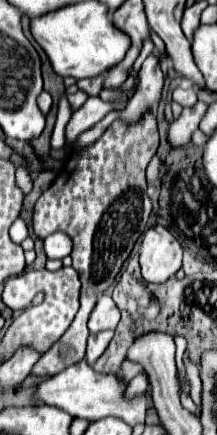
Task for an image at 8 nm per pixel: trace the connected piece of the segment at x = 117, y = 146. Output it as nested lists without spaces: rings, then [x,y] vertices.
[[[145,112],[137,122],[113,122],[105,134],[87,150],[83,152],[71,152],[69,160],[59,170],[55,182],[41,194],[41,198],[35,204],[33,212],[33,230],[39,238],[47,238],[53,232],[65,232],[73,240],[73,268],[79,272],[81,278],[81,306],[71,322],[71,328],[41,356],[41,360],[35,364],[33,374],[35,376],[53,376],[65,370],[67,366],[79,362],[85,356],[85,344],[87,344],[87,318],[97,302],[97,296],[103,294],[119,274],[123,262],[131,254],[137,238],[147,228],[149,216],[151,216],[151,200],[147,196],[147,182],[145,182],[145,168],[151,162],[159,148],[159,132],[157,132],[157,114]]]

